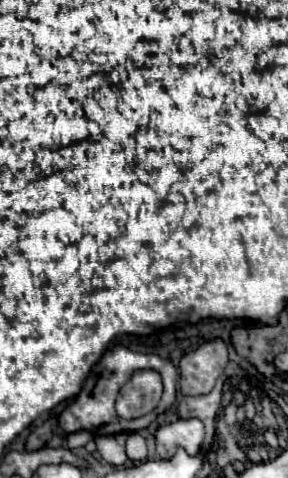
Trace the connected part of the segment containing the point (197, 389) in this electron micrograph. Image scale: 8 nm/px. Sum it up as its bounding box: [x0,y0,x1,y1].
[180,338,228,396]

